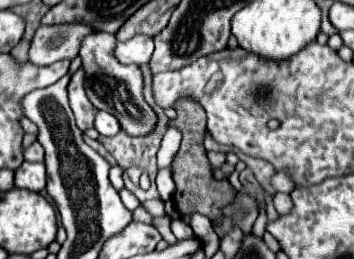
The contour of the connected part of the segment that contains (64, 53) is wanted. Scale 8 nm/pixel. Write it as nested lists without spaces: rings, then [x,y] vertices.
[[[81,24],[39,26],[29,48],[29,62],[35,66],[49,66],[57,60],[73,60],[81,40],[91,32],[89,26]]]

